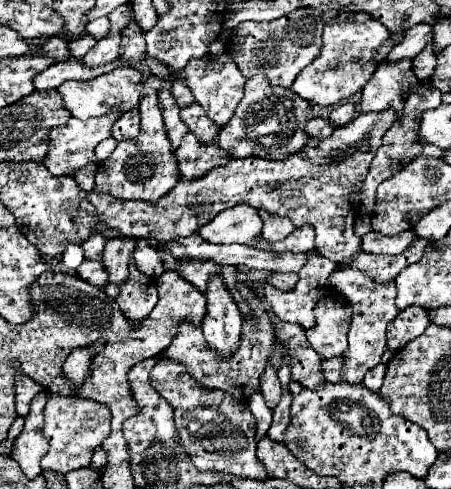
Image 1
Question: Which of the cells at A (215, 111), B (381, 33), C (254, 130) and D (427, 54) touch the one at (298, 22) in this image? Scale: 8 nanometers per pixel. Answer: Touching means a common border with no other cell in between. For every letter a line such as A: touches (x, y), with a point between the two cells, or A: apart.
A: touches (236, 65)
B: touches (319, 52)
C: touches (268, 80)
D: apart

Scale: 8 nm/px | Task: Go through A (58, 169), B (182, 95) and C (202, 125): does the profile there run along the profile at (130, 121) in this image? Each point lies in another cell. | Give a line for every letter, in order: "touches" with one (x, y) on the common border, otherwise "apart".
A: touches (113, 124)
B: apart
C: apart

